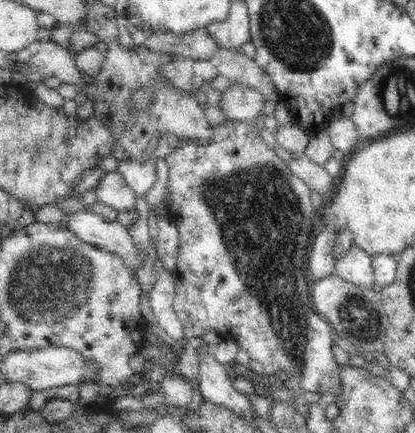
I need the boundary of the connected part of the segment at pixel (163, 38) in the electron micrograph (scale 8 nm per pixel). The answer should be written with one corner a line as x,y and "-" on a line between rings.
205,28
183,35
152,31
144,48
159,55
166,53
191,59
209,59
218,50

